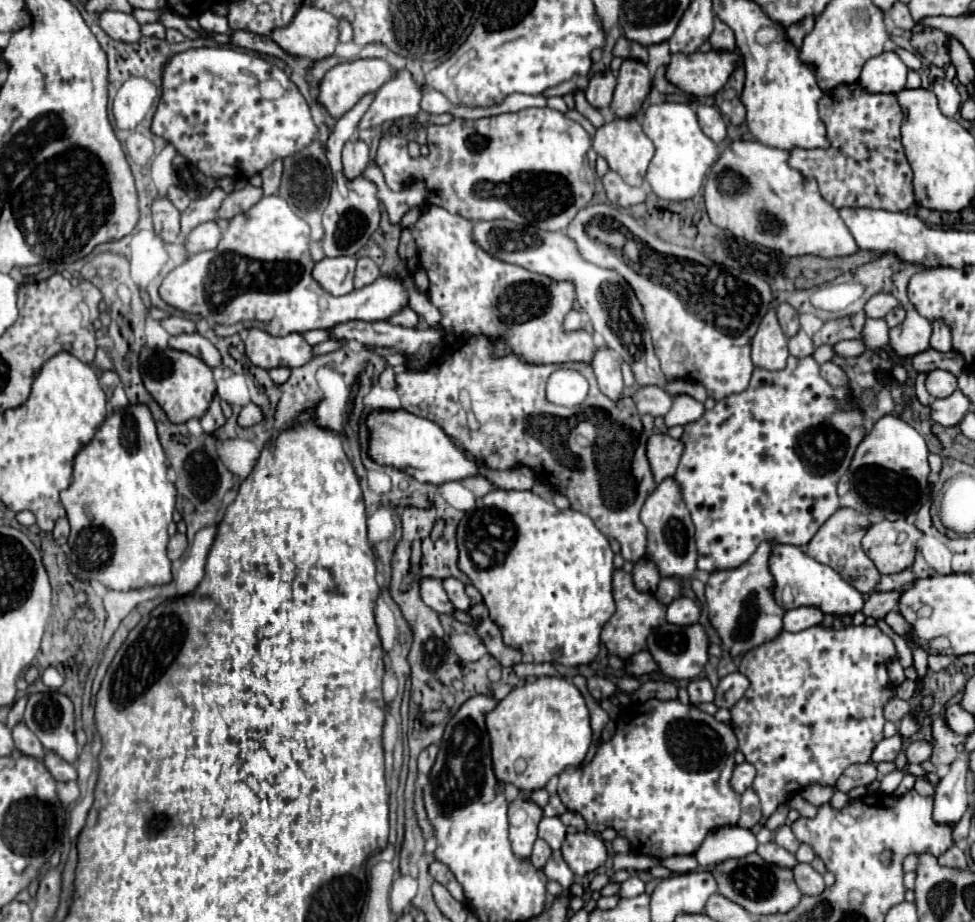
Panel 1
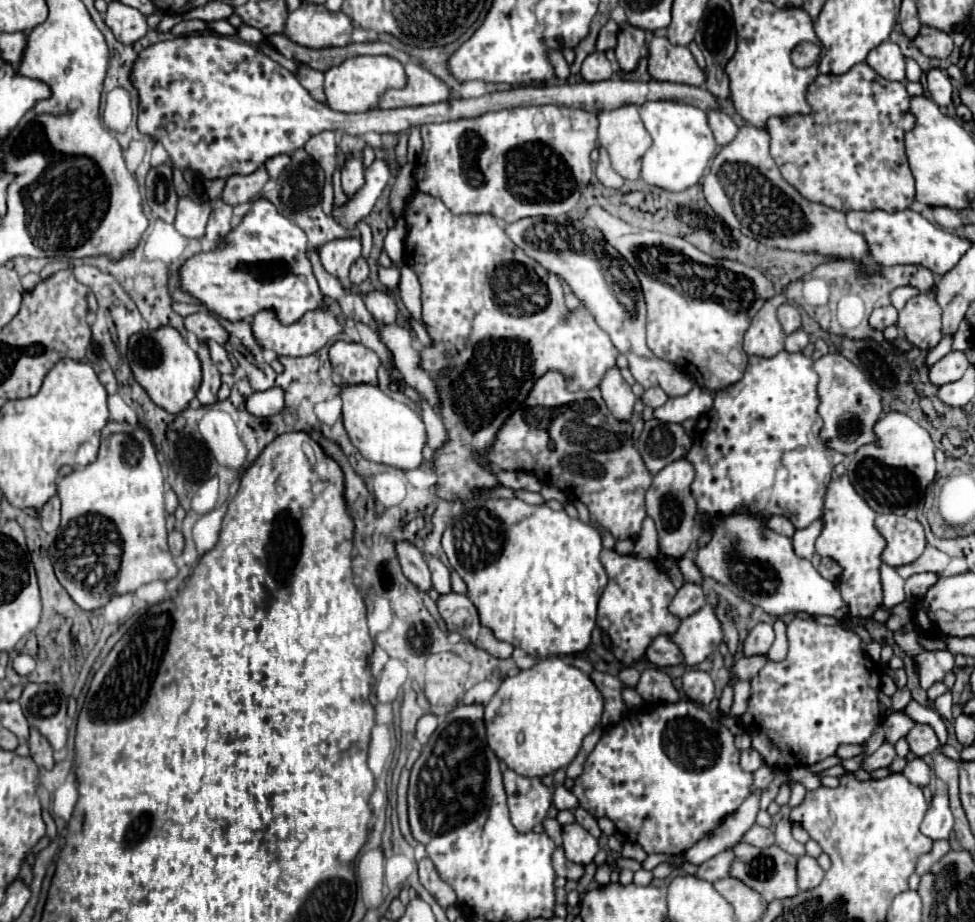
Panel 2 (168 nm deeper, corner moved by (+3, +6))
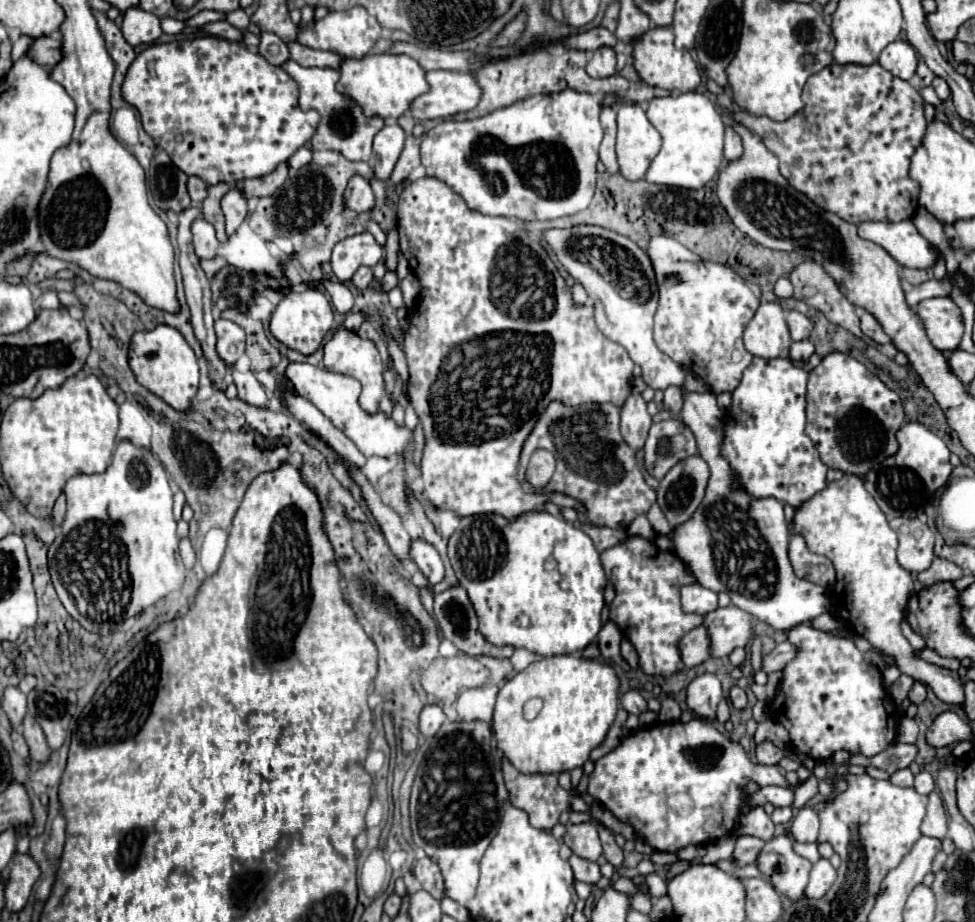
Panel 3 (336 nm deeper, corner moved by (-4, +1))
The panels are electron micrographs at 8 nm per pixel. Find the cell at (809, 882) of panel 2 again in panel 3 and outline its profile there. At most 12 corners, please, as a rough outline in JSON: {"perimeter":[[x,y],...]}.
{"perimeter":[[820,858],[810,872],[806,898],[822,898],[836,880],[830,860]]}

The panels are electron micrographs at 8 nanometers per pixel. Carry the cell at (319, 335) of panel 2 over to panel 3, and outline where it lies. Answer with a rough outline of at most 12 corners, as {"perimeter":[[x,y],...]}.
{"perimeter":[[320,288],[290,292],[270,318],[286,346],[312,354],[334,324]]}

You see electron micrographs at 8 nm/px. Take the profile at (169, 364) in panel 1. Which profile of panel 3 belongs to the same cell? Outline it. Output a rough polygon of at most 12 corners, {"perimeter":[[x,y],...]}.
{"perimeter":[[176,328],[136,332],[136,380],[174,410],[200,384],[198,358]]}

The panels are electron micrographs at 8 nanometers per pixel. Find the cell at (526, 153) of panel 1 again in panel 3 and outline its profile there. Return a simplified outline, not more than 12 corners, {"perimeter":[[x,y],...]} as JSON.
{"perimeter":[[562,90],[420,144],[472,210],[552,220],[594,196],[602,104]]}

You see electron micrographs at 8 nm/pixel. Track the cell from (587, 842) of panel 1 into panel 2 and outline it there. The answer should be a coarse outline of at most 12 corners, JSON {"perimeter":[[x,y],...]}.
{"perimeter":[[581,825],[563,827],[569,861],[587,865],[599,843]]}

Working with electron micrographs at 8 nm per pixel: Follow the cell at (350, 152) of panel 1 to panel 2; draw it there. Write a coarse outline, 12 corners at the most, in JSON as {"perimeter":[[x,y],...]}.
{"perimeter":[[347,157],[341,169],[345,195],[353,195],[363,179],[363,159]]}

